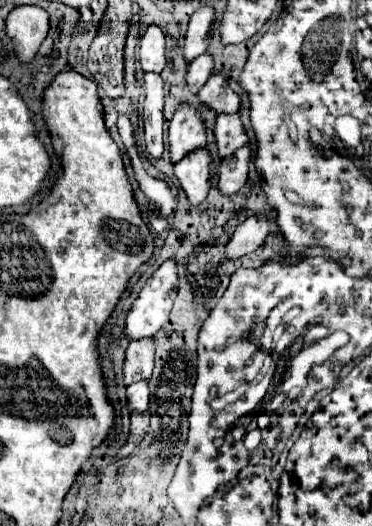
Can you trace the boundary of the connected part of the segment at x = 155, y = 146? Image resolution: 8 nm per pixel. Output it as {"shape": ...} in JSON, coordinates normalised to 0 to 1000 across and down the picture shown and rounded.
{"shape":[[[387,141],[392,190],[387,190],[387,262],[392,285],[409,300],[430,300],[441,289],[441,163],[430,141]]]}

